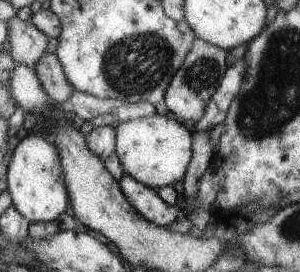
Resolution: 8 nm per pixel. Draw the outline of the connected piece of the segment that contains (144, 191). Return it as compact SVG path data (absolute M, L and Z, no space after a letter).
M126 174L118 182L123 196L127 198L132 209L147 221L150 221L151 224L164 227L170 226L174 220L178 220L180 210L176 206L164 204L158 198L156 190L148 188L147 185L139 184L138 181L134 181Z

